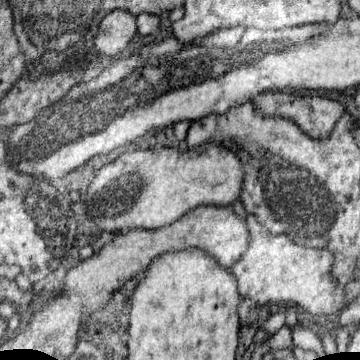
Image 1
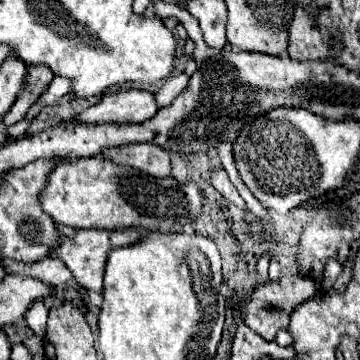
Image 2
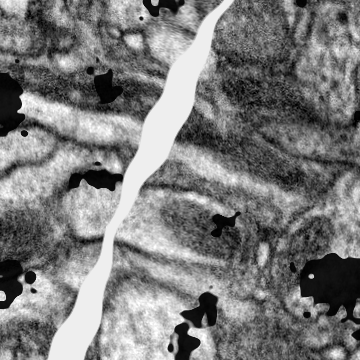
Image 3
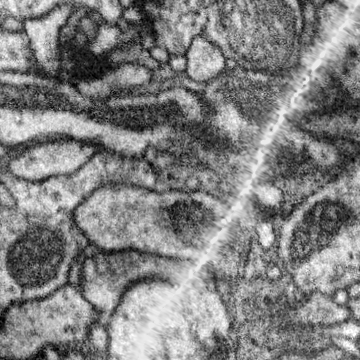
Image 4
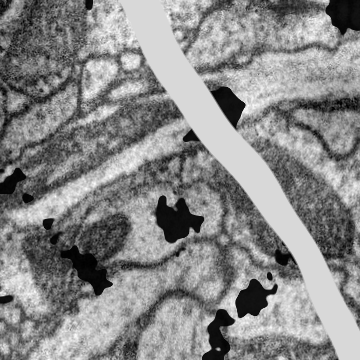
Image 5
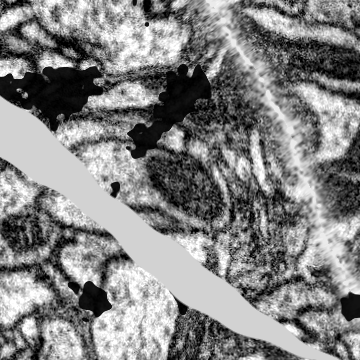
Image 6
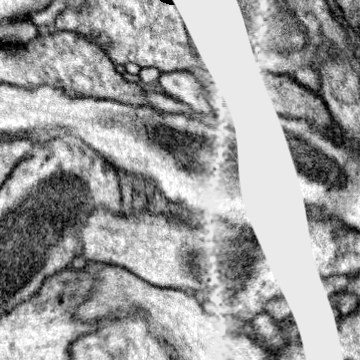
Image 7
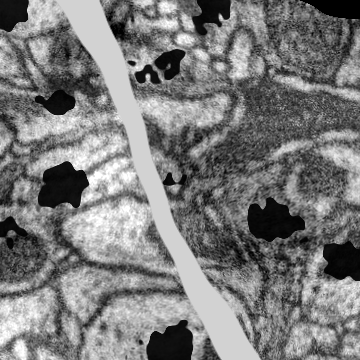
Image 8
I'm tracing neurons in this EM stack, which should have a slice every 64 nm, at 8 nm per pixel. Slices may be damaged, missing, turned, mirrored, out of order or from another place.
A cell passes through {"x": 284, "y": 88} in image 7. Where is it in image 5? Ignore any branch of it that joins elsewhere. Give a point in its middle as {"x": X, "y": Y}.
{"x": 41, "y": 120}

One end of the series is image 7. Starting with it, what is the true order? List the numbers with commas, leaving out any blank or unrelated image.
7, 5, 1, 3, 4, 8, 6, 2

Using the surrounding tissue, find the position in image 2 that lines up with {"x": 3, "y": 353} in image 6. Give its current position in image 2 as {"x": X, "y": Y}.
{"x": 14, "y": 352}

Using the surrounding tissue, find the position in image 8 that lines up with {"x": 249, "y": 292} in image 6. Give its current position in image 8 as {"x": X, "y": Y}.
{"x": 273, "y": 334}

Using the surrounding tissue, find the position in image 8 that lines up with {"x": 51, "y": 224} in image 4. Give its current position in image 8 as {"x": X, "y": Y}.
{"x": 45, "y": 229}

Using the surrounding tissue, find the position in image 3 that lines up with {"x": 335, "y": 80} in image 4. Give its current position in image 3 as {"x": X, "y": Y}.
{"x": 324, "y": 96}

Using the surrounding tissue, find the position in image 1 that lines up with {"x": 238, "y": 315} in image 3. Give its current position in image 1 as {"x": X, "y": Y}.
{"x": 105, "y": 273}

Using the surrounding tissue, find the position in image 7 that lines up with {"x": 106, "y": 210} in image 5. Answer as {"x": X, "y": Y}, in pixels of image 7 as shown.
{"x": 196, "y": 239}

